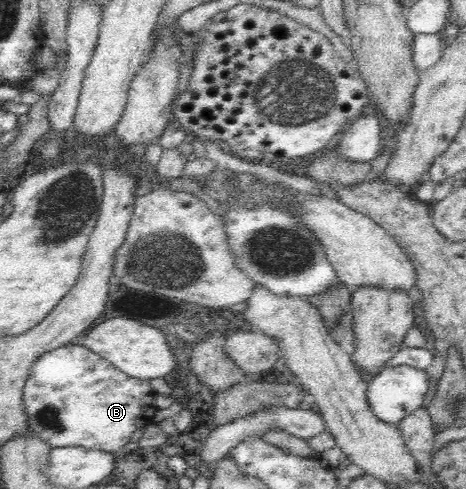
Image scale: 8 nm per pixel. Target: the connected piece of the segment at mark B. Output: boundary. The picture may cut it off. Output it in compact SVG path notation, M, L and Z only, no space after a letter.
M80 340L69 342L47 352L31 367L31 375L27 379L22 397L27 414L27 429L33 430L52 448L84 447L120 455L123 447L131 441L131 435L137 429L142 430L151 424L157 413L157 408L153 405L155 392L149 382L124 375L110 362L87 349Z

